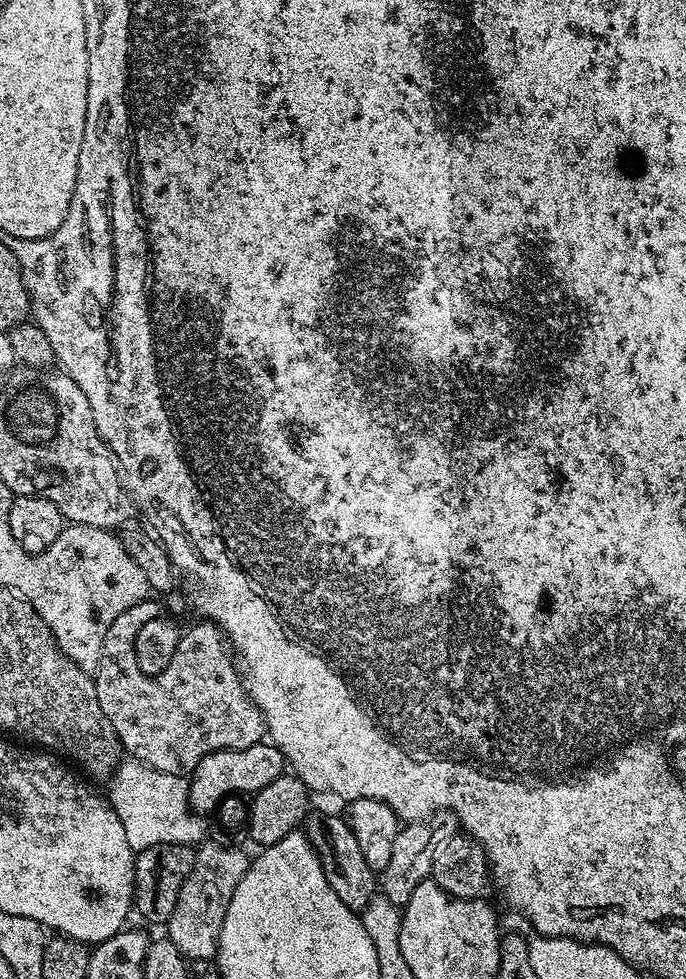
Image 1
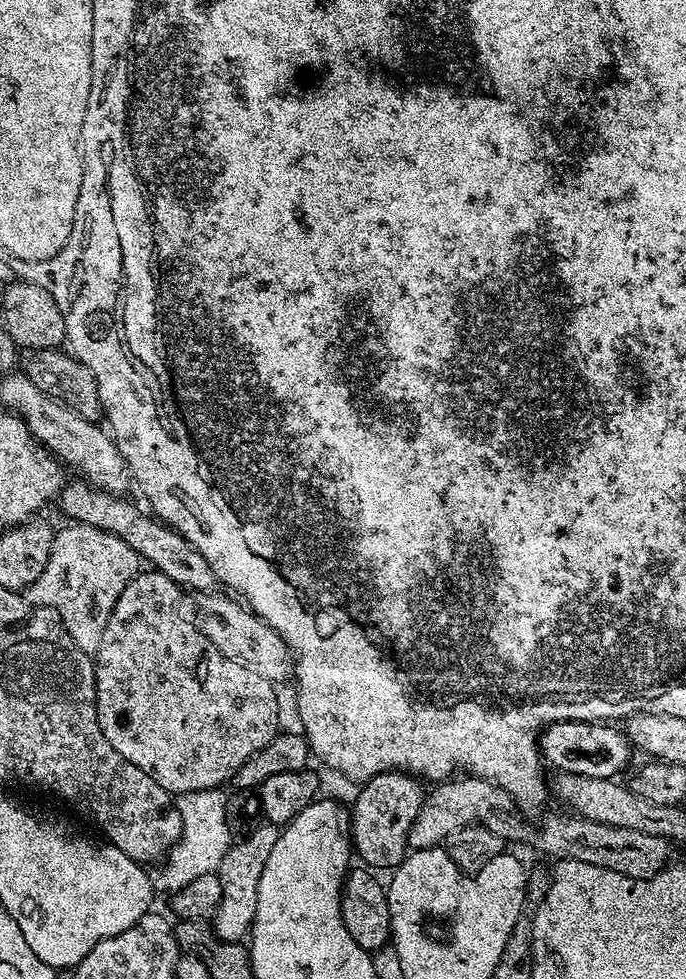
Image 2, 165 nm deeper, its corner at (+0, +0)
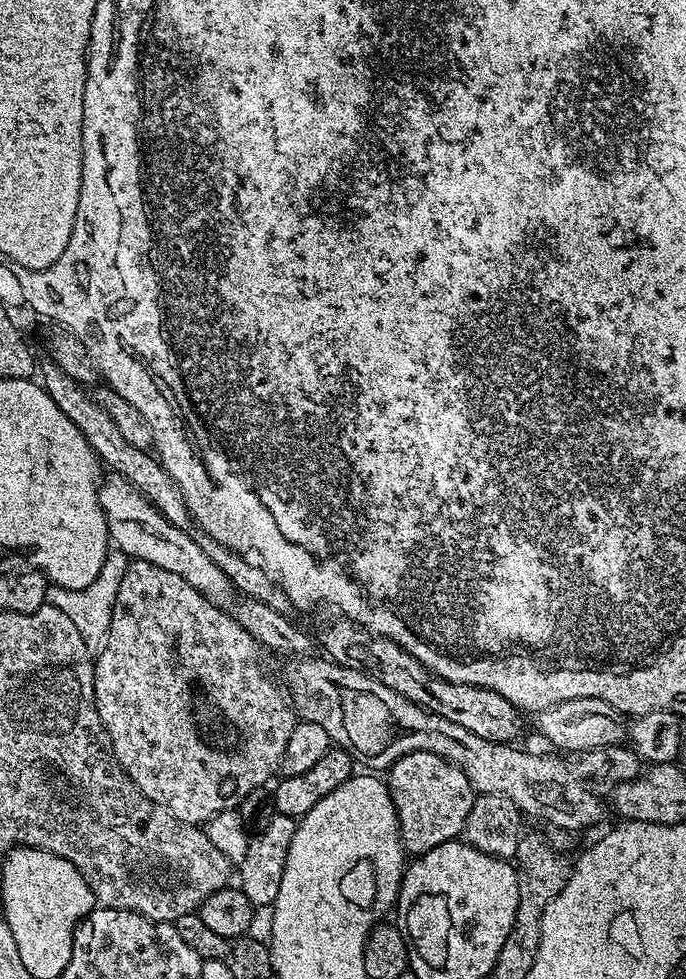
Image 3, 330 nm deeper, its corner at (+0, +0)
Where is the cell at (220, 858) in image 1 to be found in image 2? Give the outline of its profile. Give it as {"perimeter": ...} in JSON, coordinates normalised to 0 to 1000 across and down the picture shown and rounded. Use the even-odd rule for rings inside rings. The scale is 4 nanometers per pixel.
{"perimeter":[[[379,840],[351,862],[350,859],[340,861],[329,876],[324,876],[318,888],[324,917],[312,937],[312,947],[315,954],[329,962],[354,961],[366,953],[370,930],[376,925],[376,897],[382,897],[382,888],[388,886],[388,876],[394,876],[394,868],[399,868],[404,853],[404,843]]]}

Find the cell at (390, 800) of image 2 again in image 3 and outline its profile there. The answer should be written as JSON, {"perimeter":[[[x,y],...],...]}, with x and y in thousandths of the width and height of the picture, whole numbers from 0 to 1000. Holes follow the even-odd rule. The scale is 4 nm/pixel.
{"perimeter":[[[605,768],[580,774],[580,778],[574,778],[571,783],[564,785],[563,800],[583,841],[583,860],[589,863],[590,871],[602,875],[633,868],[633,864],[644,864],[644,860],[666,857],[675,851],[679,836],[685,832],[685,823],[691,823],[697,812],[672,784],[650,778],[650,774],[638,774],[638,770],[631,768]]]}

